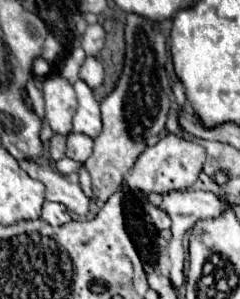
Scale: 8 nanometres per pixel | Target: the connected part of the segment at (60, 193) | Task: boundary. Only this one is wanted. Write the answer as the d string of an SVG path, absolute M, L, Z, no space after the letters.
M19 161L21 169L25 169L33 179L45 185L45 199L65 205L69 211L77 213L79 217L87 217L89 213L89 199L85 197L83 189L77 183L71 183L65 175L51 167L41 167L35 161Z

